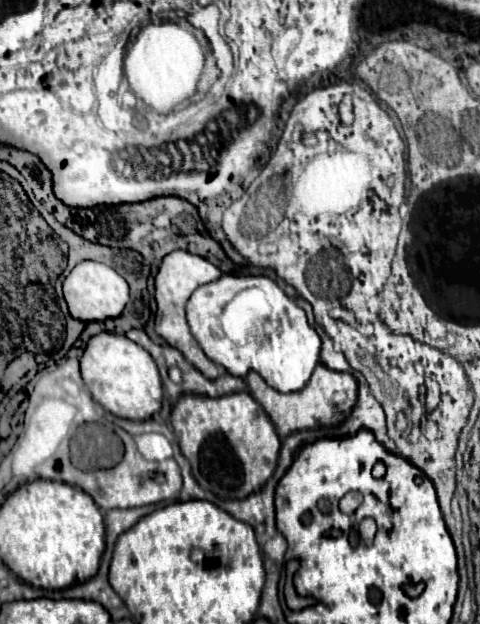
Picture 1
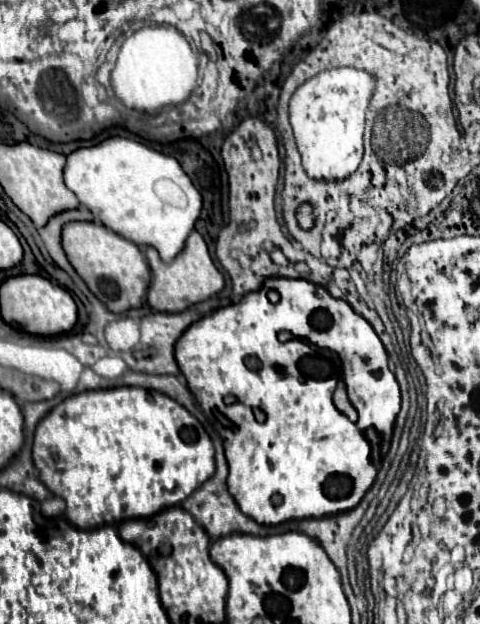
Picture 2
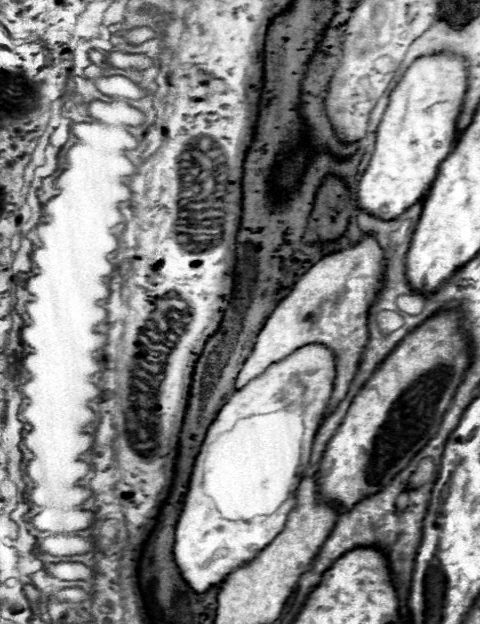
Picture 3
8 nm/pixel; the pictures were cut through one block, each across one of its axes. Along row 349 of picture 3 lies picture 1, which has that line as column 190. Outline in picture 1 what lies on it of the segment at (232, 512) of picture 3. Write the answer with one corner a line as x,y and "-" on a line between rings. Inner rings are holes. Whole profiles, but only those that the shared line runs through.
222,276
216,282
204,284
190,296
186,316
190,330
202,346
204,354
232,376
244,378
250,370
254,370
268,382
268,386
276,388
278,392
298,392
304,388
304,384
308,384
316,364
320,364
322,340
318,332
308,324
306,312
266,276

